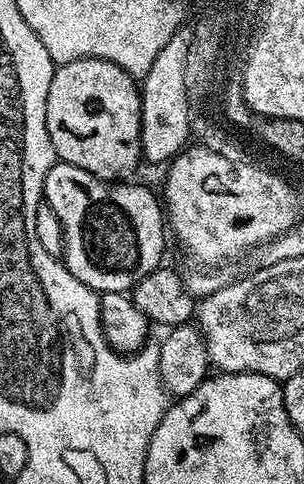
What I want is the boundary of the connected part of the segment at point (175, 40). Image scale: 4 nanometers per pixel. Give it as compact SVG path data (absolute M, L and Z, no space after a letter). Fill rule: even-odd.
M178 32L171 36L169 42L165 44L165 49L157 54L153 66L149 68L141 80L142 157L153 164L163 162L165 164L174 159L186 147L187 138L191 136L188 100L183 84L183 68L185 68L188 44L189 38L184 33Z

